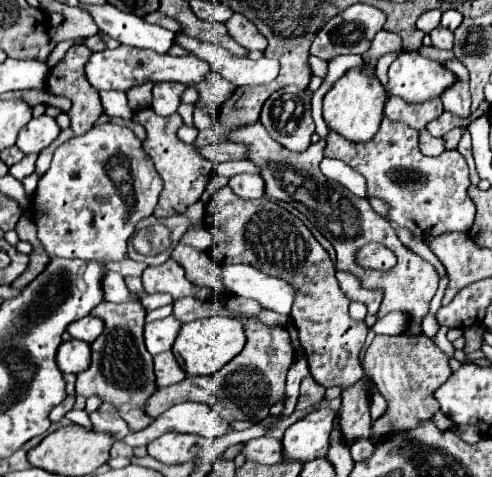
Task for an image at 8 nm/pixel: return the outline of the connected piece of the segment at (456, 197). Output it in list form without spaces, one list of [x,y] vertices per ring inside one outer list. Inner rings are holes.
[[[383,118],[379,132],[369,142],[351,142],[339,138],[333,130],[325,142],[325,156],[343,160],[363,174],[369,198],[377,196],[385,200],[391,206],[393,222],[409,228],[417,238],[429,242],[445,232],[469,232],[475,218],[475,206],[467,194],[467,188],[471,186],[467,162],[457,150],[427,158],[419,152],[417,130],[389,118]]]

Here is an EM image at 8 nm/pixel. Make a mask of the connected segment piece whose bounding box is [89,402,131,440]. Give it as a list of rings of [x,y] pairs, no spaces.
[[[103,402],[95,412],[89,414],[91,424],[99,432],[111,432],[117,440],[123,440],[131,430],[123,422],[123,418],[117,414],[117,408],[111,406],[109,402]]]

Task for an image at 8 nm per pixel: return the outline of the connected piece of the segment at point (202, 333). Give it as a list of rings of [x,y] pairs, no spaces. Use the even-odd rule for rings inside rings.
[[[213,316],[203,320],[193,320],[183,324],[179,330],[179,336],[173,344],[173,354],[183,360],[183,368],[191,376],[211,376],[221,366],[231,362],[245,346],[247,336],[243,322],[239,318],[227,318],[227,316]]]

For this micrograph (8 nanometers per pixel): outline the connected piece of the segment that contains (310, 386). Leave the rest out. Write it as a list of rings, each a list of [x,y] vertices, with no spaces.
[[[305,376],[301,382],[301,396],[295,410],[305,410],[319,404],[323,400],[323,392],[325,392],[323,386],[319,386],[311,376]]]

